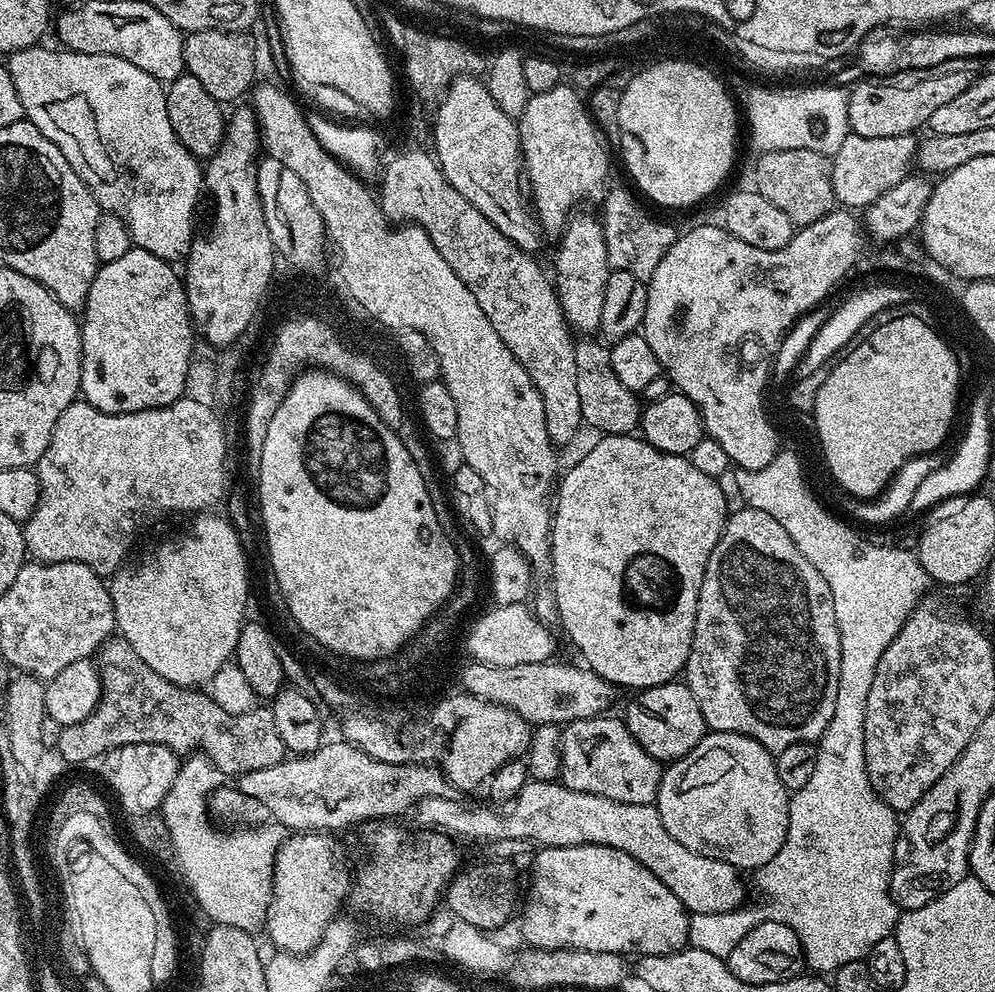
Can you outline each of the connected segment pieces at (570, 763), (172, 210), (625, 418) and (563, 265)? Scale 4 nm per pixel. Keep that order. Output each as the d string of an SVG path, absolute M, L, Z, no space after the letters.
M601 714L570 722L563 725L563 730L560 776L567 788L586 794L598 794L602 798L614 798L614 802L655 804L662 775L661 761L650 758L650 754L646 754L646 750L642 750L642 746L634 742L634 734L630 734L623 719L616 717L615 720L612 714Z
M44 47L24 48L21 52L9 52L6 56L6 60L8 60L6 67L14 82L14 90L18 90L18 98L24 107L26 119L34 126L38 126L41 134L50 142L54 142L54 146L58 146L58 150L62 150L62 158L66 158L66 162L70 162L70 166L74 170L74 174L78 174L78 178L82 178L82 182L86 182L90 194L94 194L94 198L98 202L100 211L114 214L118 218L122 218L122 222L126 222L126 230L130 230L135 247L169 262L183 261L187 257L194 239L194 226L189 224L188 215L197 215L196 203L200 200L200 192L205 191L205 169L202 167L201 161L188 152L186 146L182 146L178 134L174 134L174 126L170 126L170 114L166 114L165 85L150 74L146 74L146 70L138 70L138 66L134 66L134 62L126 62L117 56L107 56L101 52L82 54L81 52L61 50L59 47L56 47L57 49Z
M580 338L575 341L575 345L574 367L578 369L578 402L582 405L583 423L587 427L589 424L590 427L597 428L600 434L610 436L627 436L635 433L640 426L642 400L637 393L632 392L626 386L622 386L622 382L618 382L618 378L612 373L612 363L610 362L611 347L605 346L596 338Z
M573 215L559 233L560 249L556 252L554 287L564 322L576 334L599 333L602 322L602 301L606 299L609 267L606 258L604 225L592 216Z

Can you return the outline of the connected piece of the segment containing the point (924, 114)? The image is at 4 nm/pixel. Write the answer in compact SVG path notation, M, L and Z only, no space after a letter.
M956 66L953 72L944 72L948 70L932 70L926 68L919 68L918 70L910 70L909 72L899 72L893 76L882 76L879 78L863 78L851 85L848 93L848 127L851 135L861 136L862 138L894 138L895 136L911 136L919 133L919 128L923 129L928 123L930 114L934 114L934 110L939 110L946 102L951 102L953 98L958 98L958 94L962 94L962 90L966 90L966 86L970 86L974 79L974 72L970 69L964 68L968 66Z

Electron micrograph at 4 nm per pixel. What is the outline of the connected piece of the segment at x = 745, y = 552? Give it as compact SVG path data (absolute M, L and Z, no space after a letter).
M741 507L741 512L733 511L728 523L724 525L722 534L706 562L706 570L702 578L702 586L698 594L696 621L692 635L692 652L684 663L683 683L687 684L690 694L698 701L698 710L702 710L705 725L714 732L733 732L754 738L763 748L773 754L786 750L787 747L805 742L819 741L820 735L830 726L830 718L834 714L834 701L838 694L838 666L840 665L840 639L838 638L838 622L834 618L834 598L830 598L830 586L826 586L826 578L806 562L802 550L794 546L790 534L770 518L770 514L762 514L757 508Z

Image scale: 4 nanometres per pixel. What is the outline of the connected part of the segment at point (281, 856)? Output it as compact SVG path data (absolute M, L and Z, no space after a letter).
M305 832L292 834L276 852L276 865L272 867L272 903L268 906L266 929L268 936L277 944L280 952L303 954L311 950L324 936L330 922L341 915L340 907L350 896L350 872L344 869L336 853L336 840L332 834Z

